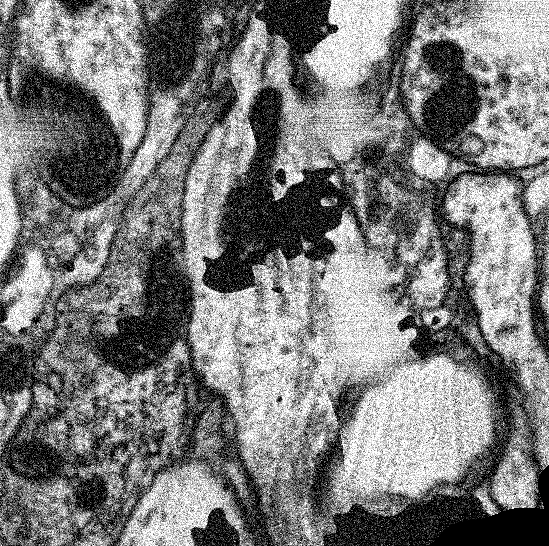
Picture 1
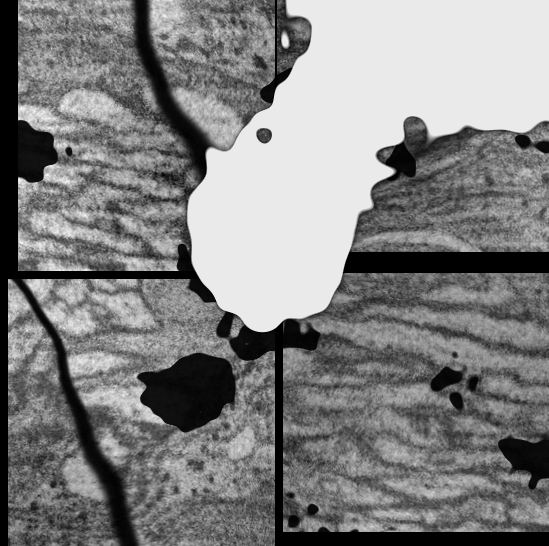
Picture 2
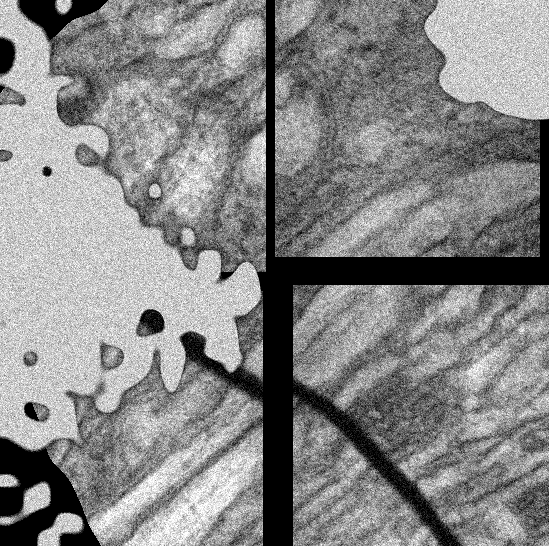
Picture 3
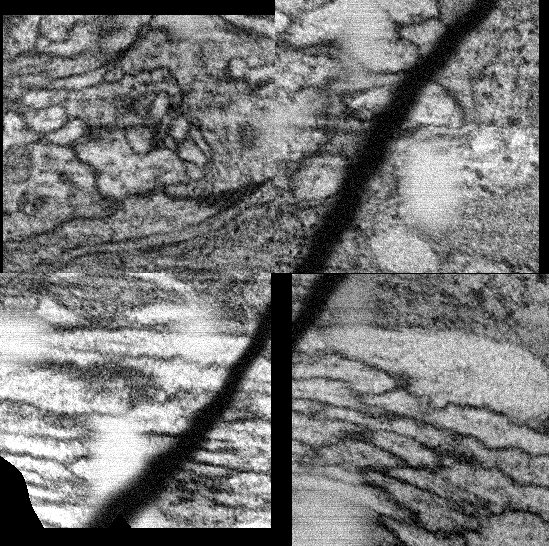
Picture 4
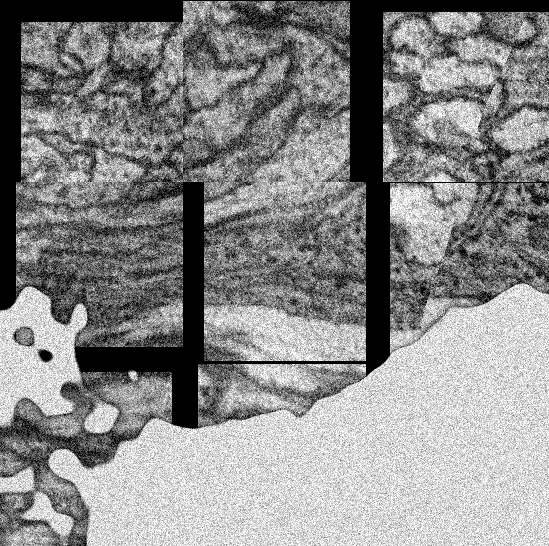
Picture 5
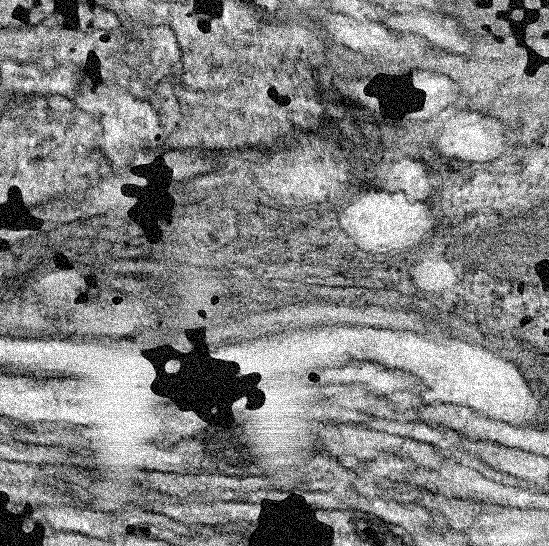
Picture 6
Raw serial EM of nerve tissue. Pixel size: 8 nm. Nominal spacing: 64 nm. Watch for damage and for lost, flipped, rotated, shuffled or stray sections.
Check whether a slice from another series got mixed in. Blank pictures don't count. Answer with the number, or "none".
1

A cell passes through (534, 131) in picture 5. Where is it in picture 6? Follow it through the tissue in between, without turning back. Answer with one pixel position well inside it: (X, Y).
(472, 135)

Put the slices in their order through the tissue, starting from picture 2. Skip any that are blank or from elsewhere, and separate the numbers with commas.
2, 4, 6, 3, 5

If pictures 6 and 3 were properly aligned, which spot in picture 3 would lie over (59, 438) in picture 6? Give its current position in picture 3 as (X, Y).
(213, 540)

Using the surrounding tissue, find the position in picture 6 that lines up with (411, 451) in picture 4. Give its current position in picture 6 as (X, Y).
(411, 452)

